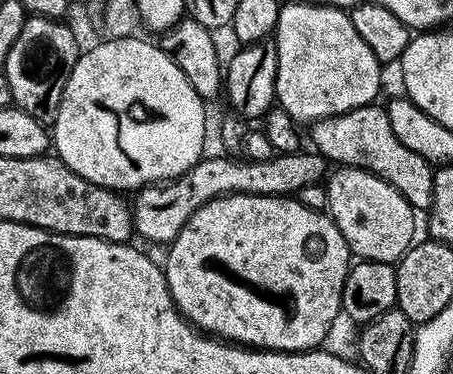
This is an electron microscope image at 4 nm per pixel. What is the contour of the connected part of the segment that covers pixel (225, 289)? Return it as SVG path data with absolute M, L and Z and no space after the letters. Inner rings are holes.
M226 194L210 200L205 206L198 208L198 212L194 212L194 216L190 216L190 220L186 220L186 224L178 232L178 236L172 239L167 250L168 259L162 262L162 269L164 279L168 281L168 291L171 292L172 298L176 301L177 310L197 331L207 332L209 335L227 340L232 344L239 344L245 348L295 352L317 349L323 343L320 341L331 332L336 317L341 317L340 301L350 265L348 245L342 236L342 232L327 213L304 207L295 197L271 198L257 194Z

